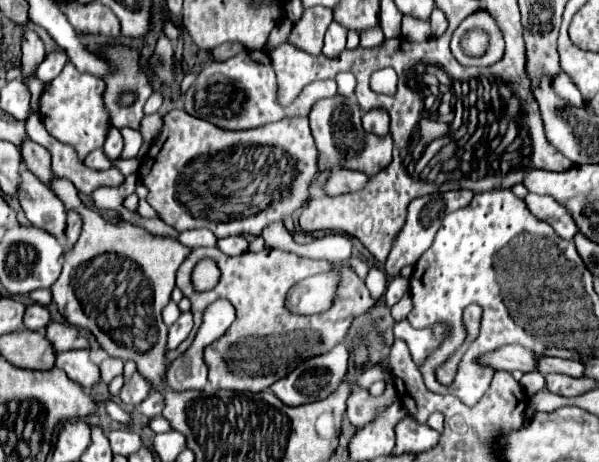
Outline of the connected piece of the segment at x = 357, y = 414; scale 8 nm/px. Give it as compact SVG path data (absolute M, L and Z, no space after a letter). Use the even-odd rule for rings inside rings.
M352 383L352 391L346 401L346 405L348 405L346 415L354 427L364 427L368 421L372 421L372 417L380 409L384 409L392 401L394 401L392 391L386 391L382 397L372 397L368 391L364 391L356 383Z

